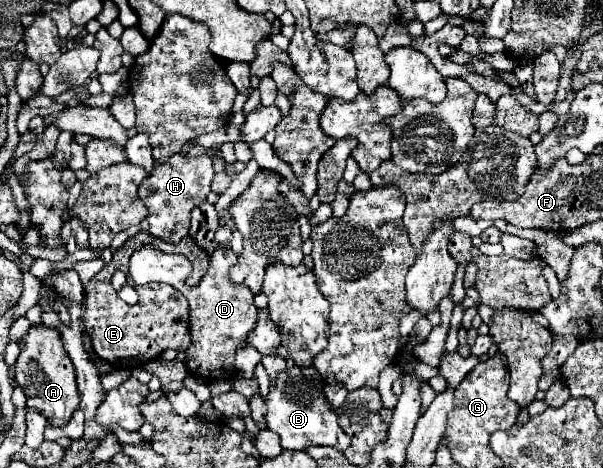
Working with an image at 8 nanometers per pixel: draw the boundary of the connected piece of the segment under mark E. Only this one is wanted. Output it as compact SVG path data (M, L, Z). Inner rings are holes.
M141 231L139 237L131 237L123 247L113 253L113 261L107 263L89 283L83 285L85 293L85 315L83 323L85 329L91 333L93 351L99 359L107 361L115 369L131 369L145 365L151 359L157 359L165 349L187 351L191 345L191 335L187 327L187 299L181 291L164 283L148 284L145 287L135 287L139 293L139 301L135 305L127 305L121 301L111 287L113 271L121 269L125 275L127 271L127 253L135 251L137 245L151 243L151 235Z

